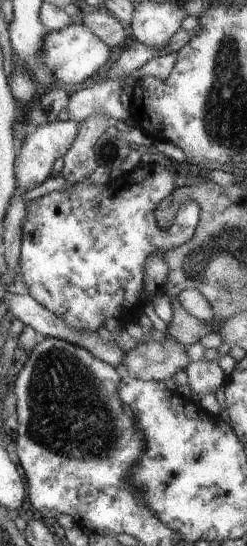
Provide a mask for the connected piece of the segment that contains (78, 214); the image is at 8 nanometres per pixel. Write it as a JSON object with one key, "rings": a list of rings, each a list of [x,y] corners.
{"rings":[[[140,163],[134,168],[124,169],[117,175],[113,175],[108,179],[107,183],[92,183],[86,179],[82,182],[68,183],[63,190],[54,190],[48,194],[31,200],[28,203],[28,211],[26,211],[25,222],[22,223],[22,240],[21,240],[21,256],[19,264],[20,278],[28,287],[28,295],[34,297],[42,306],[45,306],[50,312],[53,312],[58,318],[61,318],[68,326],[78,331],[86,331],[96,333],[98,328],[103,326],[108,318],[115,318],[118,322],[126,325],[130,322],[135,322],[138,319],[138,314],[143,312],[144,305],[147,300],[142,298],[144,285],[144,264],[148,260],[148,256],[152,254],[160,254],[165,256],[171,248],[184,244],[192,238],[195,233],[199,221],[199,205],[194,201],[186,201],[182,204],[178,214],[175,216],[174,222],[166,228],[160,228],[157,225],[155,217],[156,207],[159,202],[162,202],[167,196],[172,194],[176,188],[177,175],[172,172],[170,167],[164,164]]]}

